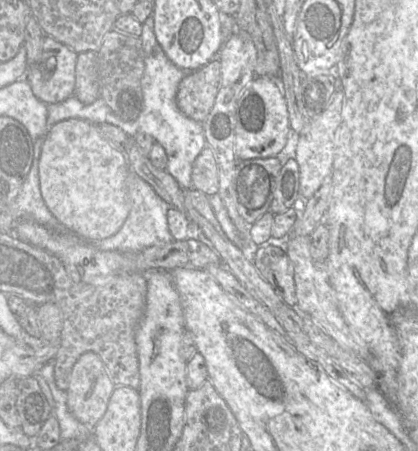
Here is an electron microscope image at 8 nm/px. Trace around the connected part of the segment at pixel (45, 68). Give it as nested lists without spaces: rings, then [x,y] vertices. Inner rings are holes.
[[[45,35],[42,39],[41,54],[34,64],[28,66],[25,76],[34,96],[46,105],[59,103],[73,96],[76,61],[77,53],[75,51],[53,37]]]

